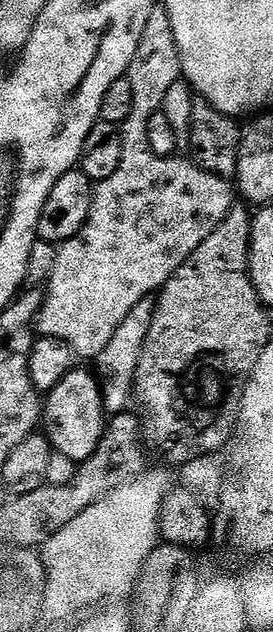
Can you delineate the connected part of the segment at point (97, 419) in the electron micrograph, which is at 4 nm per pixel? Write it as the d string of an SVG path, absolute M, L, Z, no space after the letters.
M75 367L62 377L54 389L44 396L44 435L54 451L81 462L96 450L106 431L108 413L102 406L102 391L98 389L98 377L93 371Z

